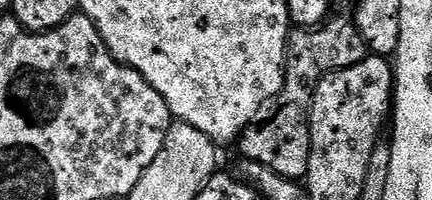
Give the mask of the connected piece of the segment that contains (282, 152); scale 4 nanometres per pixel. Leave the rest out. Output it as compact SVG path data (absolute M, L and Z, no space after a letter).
M331 16L323 25L316 29L295 28L291 32L286 44L286 78L282 84L282 90L274 96L274 100L258 114L252 124L243 129L241 137L236 142L236 149L247 161L255 161L272 171L276 175L287 177L289 181L301 182L308 171L308 159L310 158L310 108L316 95L316 87L330 73L336 73L340 69L356 67L368 55L366 40L362 32L354 24L349 16Z

